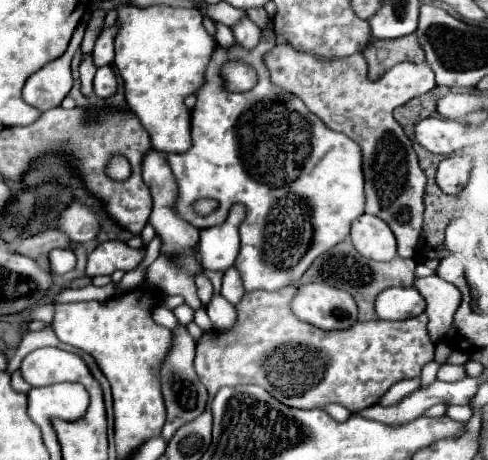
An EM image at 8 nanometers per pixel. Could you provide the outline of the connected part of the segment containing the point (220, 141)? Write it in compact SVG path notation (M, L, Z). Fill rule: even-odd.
M272 26L266 28L266 30L262 30L262 40L260 40L258 48L254 48L254 52L246 52L246 50L244 50L242 46L238 46L238 44L236 44L234 48L230 48L230 50L224 50L224 48L218 46L218 50L212 54L212 60L210 60L208 70L206 70L206 84L196 92L198 102L196 102L196 106L194 106L194 110L192 110L192 148L186 150L183 154L167 154L167 160L170 162L170 166L172 166L172 172L174 172L176 180L178 180L178 186L180 186L180 196L178 196L178 202L176 202L176 210L178 210L178 214L180 214L184 220L188 220L190 224L194 224L196 228L202 230L202 228L210 228L210 226L222 224L222 220L226 220L226 216L228 216L230 206L236 204L236 202L240 202L240 204L244 204L244 206L248 208L248 214L246 214L246 218L244 218L244 222L242 222L242 226L240 226L240 242L242 242L242 244L240 244L240 254L238 254L238 260L236 260L236 268L240 270L244 288L246 288L248 292L252 292L252 290L280 290L280 288L284 288L284 286L290 286L290 284L294 284L294 282L298 282L298 280L302 278L302 274L308 270L308 266L318 258L318 252L324 254L324 252L330 250L332 246L340 244L340 242L348 236L352 222L354 222L358 216L364 214L364 176L362 176L362 156L360 156L358 144L350 142L348 136L344 136L344 134L340 134L340 132L332 132L330 128L326 128L326 126L322 124L322 120L318 120L318 116L314 116L314 114L302 104L302 100L298 100L298 96L294 96L294 94L290 94L290 92L284 92L282 88L270 84L266 66L262 64L262 56L264 56L272 46L276 46L276 36L274 36L274 28L272 28ZM230 60L240 60L240 62L244 62L244 64L250 64L250 66L256 70L258 82L256 82L256 86L254 86L252 90L248 90L248 92L228 92L228 90L224 88L222 66L224 66L226 62L230 62ZM202 198L210 198L210 200L216 200L216 202L218 202L218 208L216 208L212 214L208 214L208 216L198 216L198 214L194 212L194 202L196 202L196 200L202 200Z

